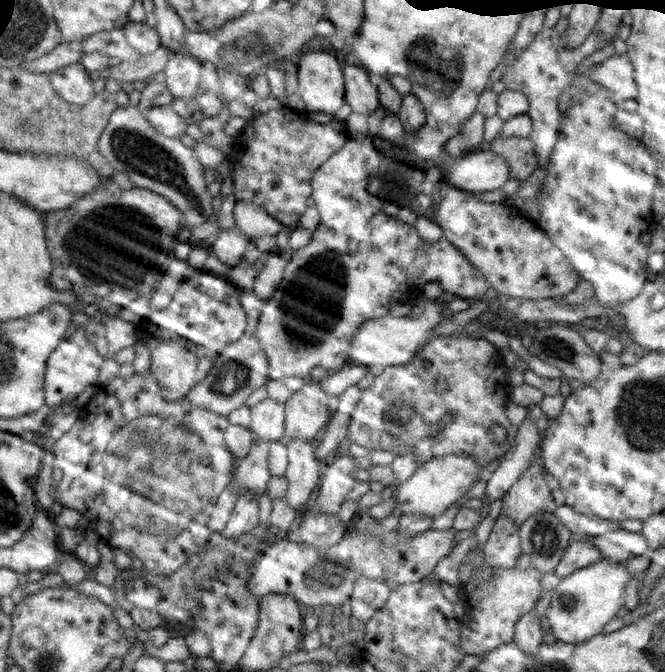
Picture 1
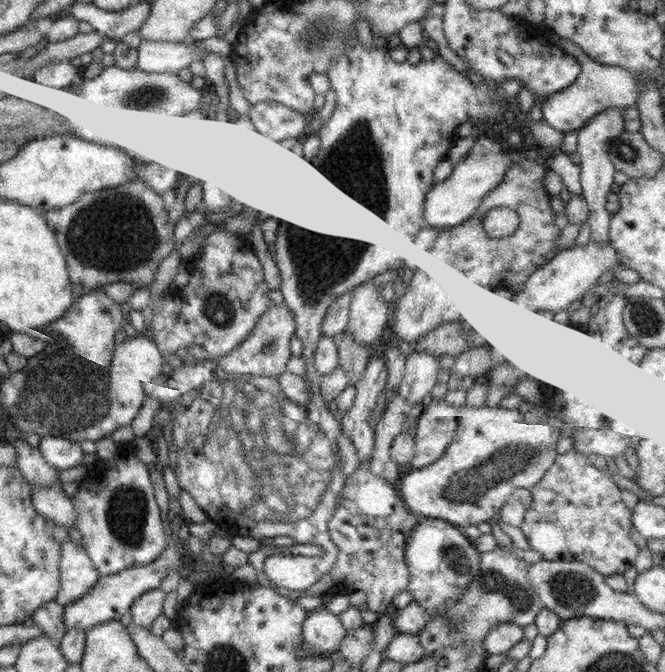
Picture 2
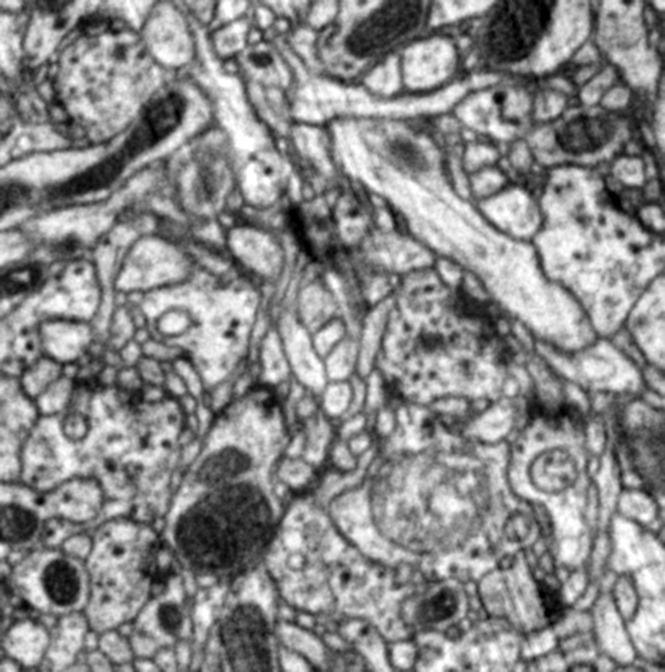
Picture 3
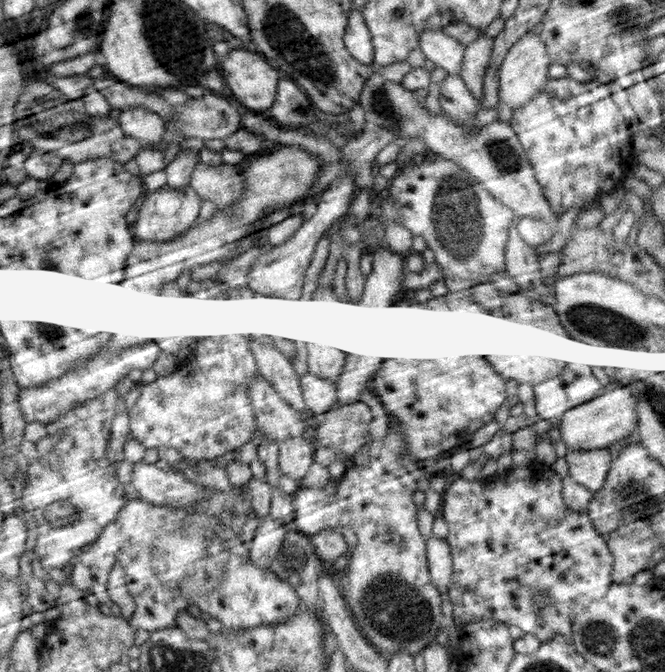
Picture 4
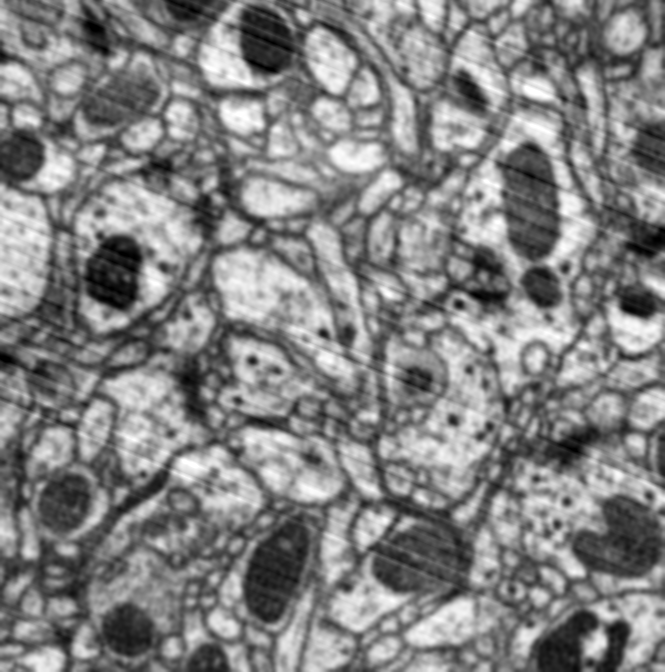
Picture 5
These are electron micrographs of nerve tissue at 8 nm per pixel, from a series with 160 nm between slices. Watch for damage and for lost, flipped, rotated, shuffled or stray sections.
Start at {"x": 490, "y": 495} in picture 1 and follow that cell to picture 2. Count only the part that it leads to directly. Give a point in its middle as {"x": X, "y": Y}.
{"x": 597, "y": 171}

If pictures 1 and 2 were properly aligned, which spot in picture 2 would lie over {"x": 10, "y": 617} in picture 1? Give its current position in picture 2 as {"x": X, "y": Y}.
{"x": 176, "y": 633}

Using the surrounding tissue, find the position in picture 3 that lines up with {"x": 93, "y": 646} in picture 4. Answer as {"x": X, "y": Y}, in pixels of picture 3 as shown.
{"x": 514, "y": 605}

